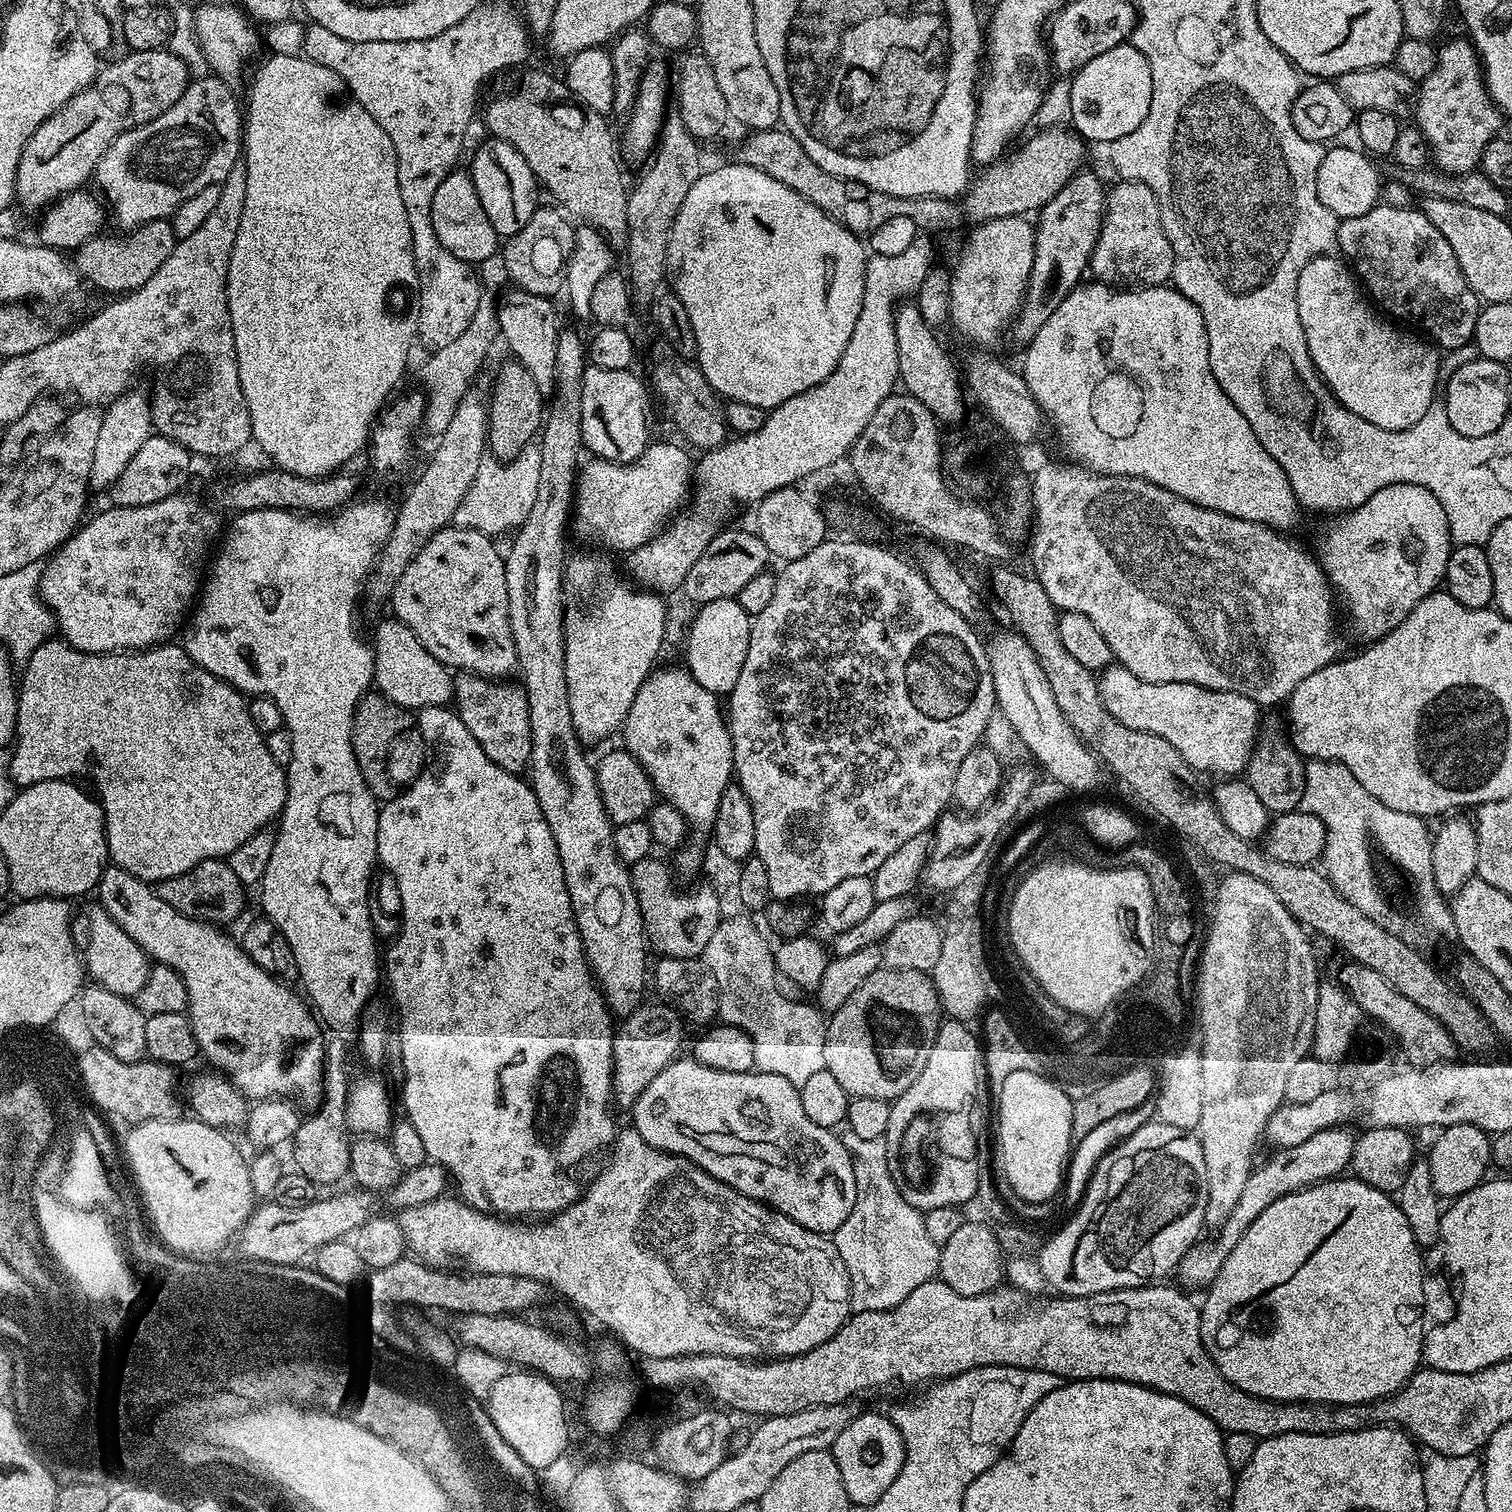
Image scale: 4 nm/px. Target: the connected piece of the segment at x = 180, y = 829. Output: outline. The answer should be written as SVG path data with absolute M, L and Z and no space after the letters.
M63 638L44 640L30 654L27 664L23 665L22 675L18 680L18 722L16 739L11 745L12 761L8 768L12 771L12 780L16 786L37 784L43 780L58 780L69 775L68 764L89 764L92 767L92 780L96 783L100 809L104 811L104 829L108 843L108 855L117 868L134 874L140 880L159 882L174 878L178 874L190 871L198 862L213 858L227 858L231 852L238 850L246 838L256 832L263 832L268 824L277 819L284 811L288 778L285 769L266 750L265 733L254 726L248 713L249 701L236 689L222 682L214 674L202 670L186 654L179 643L165 642L155 644L143 650L125 650L101 654L98 652L79 652L71 648Z

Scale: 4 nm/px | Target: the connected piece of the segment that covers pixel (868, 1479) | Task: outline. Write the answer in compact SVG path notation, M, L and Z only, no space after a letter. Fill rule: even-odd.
M864 1412L853 1415L850 1426L838 1434L831 1449L834 1462L838 1462L838 1470L842 1474L842 1486L846 1486L846 1494L853 1505L873 1504L886 1494L890 1482L898 1478L904 1465L904 1439L894 1426L891 1415L880 1412Z

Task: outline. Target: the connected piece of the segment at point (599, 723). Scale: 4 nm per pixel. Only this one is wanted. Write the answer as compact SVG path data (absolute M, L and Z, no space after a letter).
M588 552L581 556L569 555L564 565L566 690L570 694L570 718L574 718L574 730L585 745L604 740L615 732L617 735L623 729L630 706L634 706L634 694L638 694L642 682L657 667L656 659L664 644L668 612L660 601L663 599L621 576L606 557L591 556Z

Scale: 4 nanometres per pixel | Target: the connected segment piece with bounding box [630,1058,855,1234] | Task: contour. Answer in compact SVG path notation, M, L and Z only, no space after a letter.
M695 1058L684 1059L671 1060L666 1066L666 1070L662 1070L662 1074L654 1077L650 1082L650 1086L646 1086L646 1090L642 1090L642 1094L632 1103L630 1109L630 1115L632 1115L631 1127L635 1128L638 1134L642 1134L642 1138L646 1138L646 1142L650 1142L650 1146L675 1156L684 1156L702 1170L706 1170L706 1174L710 1174L722 1181L726 1186L738 1190L738 1194L746 1194L746 1198L754 1198L759 1204L766 1204L775 1212L786 1214L786 1218L798 1222L798 1226L806 1226L806 1230L814 1230L821 1234L833 1234L838 1231L839 1227L842 1226L842 1222L849 1218L851 1211L854 1210L855 1180L852 1156L846 1150L844 1140L841 1137L836 1137L837 1133L833 1129L818 1126L818 1122L810 1122L806 1110L802 1110L799 1087L786 1082L786 1078L782 1078L778 1074L770 1074L759 1070L751 1072L719 1072L710 1066L702 1066L702 1062L698 1062Z

